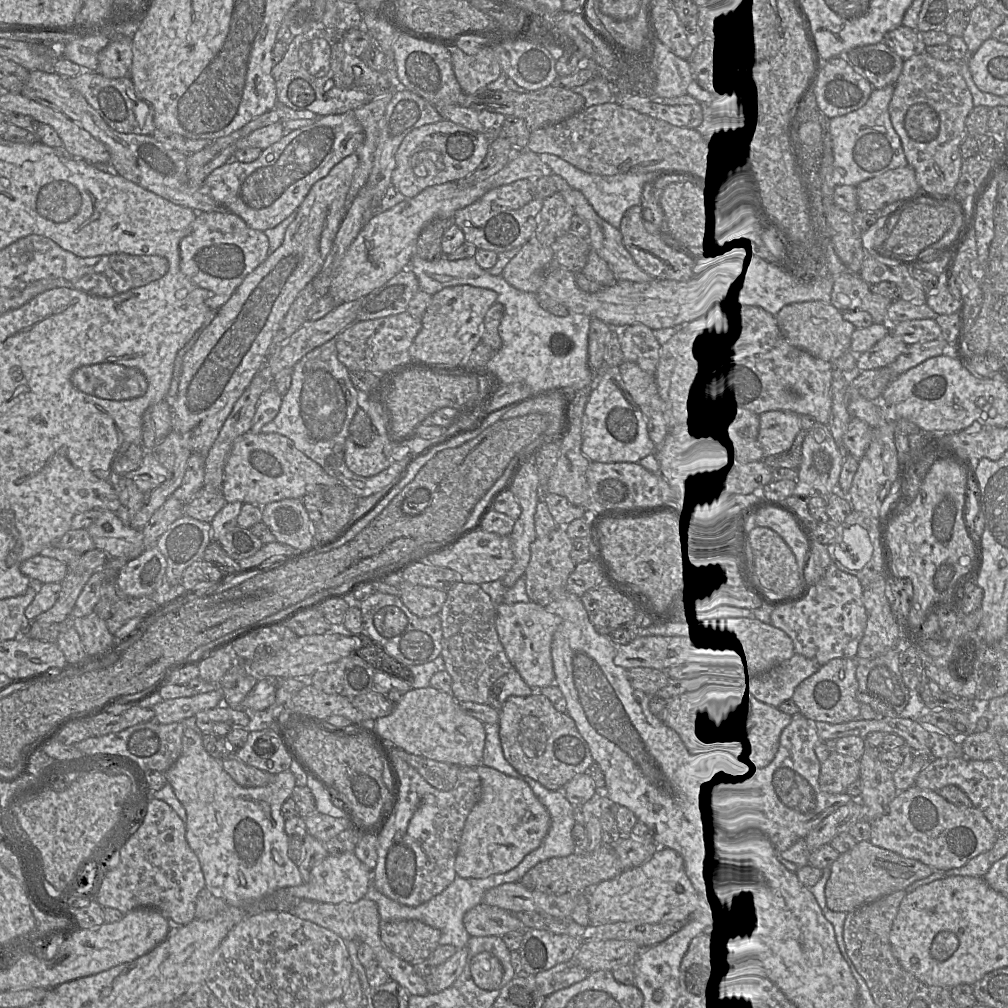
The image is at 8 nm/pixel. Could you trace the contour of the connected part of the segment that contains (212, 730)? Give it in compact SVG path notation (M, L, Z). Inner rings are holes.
M224 698L217 707L200 711L194 717L201 735L226 736L233 728L246 727L250 722L247 712L230 708Z

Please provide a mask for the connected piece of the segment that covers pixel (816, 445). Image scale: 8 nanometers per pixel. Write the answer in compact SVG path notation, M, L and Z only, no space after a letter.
M816 422L815 426L808 431L802 452L803 458L798 468L797 484L793 495L803 498L828 497L834 492L840 492L839 477L845 456L836 444L829 425Z

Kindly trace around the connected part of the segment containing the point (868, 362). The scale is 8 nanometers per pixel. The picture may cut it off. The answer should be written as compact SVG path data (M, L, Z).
M888 334L872 348L857 355L857 367L861 371L887 367L905 352L907 346L901 338Z

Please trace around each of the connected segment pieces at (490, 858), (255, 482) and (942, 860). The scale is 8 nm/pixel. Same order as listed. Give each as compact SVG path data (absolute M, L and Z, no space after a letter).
M485 765L477 766L476 771L481 779L482 792L466 818L456 854L455 871L462 878L482 879L515 868L527 854L537 849L548 832L550 815L524 780Z
M247 432L234 443L224 469L222 494L228 503L241 502L264 506L286 498L302 499L317 484L336 485L336 477L329 475L318 463L298 450L293 441L278 433Z
M913 785L899 791L887 811L870 822L869 841L902 857L920 861L937 871L965 865L974 857L990 850L1000 833L975 807L960 808L937 793Z

